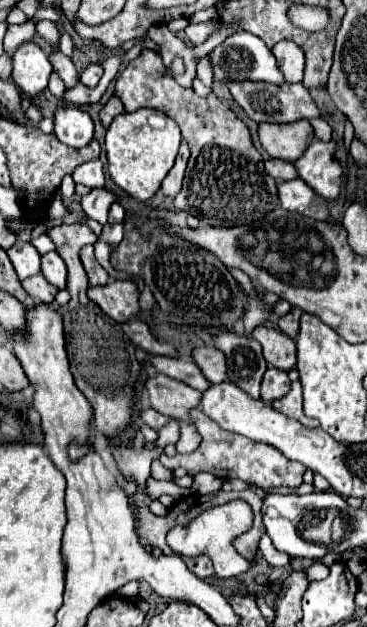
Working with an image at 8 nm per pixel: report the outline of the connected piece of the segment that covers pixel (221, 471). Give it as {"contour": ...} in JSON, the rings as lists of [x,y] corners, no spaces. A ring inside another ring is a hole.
{"contour":[[[191,409],[191,419],[193,425],[199,429],[203,441],[201,447],[197,451],[193,451],[191,455],[165,455],[161,453],[161,463],[167,469],[175,469],[175,467],[183,467],[191,477],[195,477],[201,471],[207,471],[219,479],[229,479],[229,477],[237,477],[241,481],[247,483],[255,483],[261,489],[275,489],[275,487],[299,487],[303,483],[303,473],[305,473],[305,465],[287,459],[283,453],[279,453],[275,447],[267,445],[267,443],[255,443],[243,435],[237,433],[227,433],[225,429],[219,429],[219,425],[215,425],[211,419],[207,419],[207,415],[201,409]]]}

